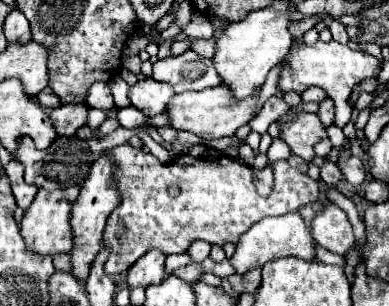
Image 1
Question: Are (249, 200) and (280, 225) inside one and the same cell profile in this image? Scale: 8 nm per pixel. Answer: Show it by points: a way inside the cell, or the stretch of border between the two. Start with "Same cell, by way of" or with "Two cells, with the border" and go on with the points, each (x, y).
Two cells, with the border (236, 245), (239, 238), (245, 232), (248, 232), (249, 228), (253, 227), (253, 224), (258, 224), (269, 216), (282, 216), (289, 212), (299, 211)

